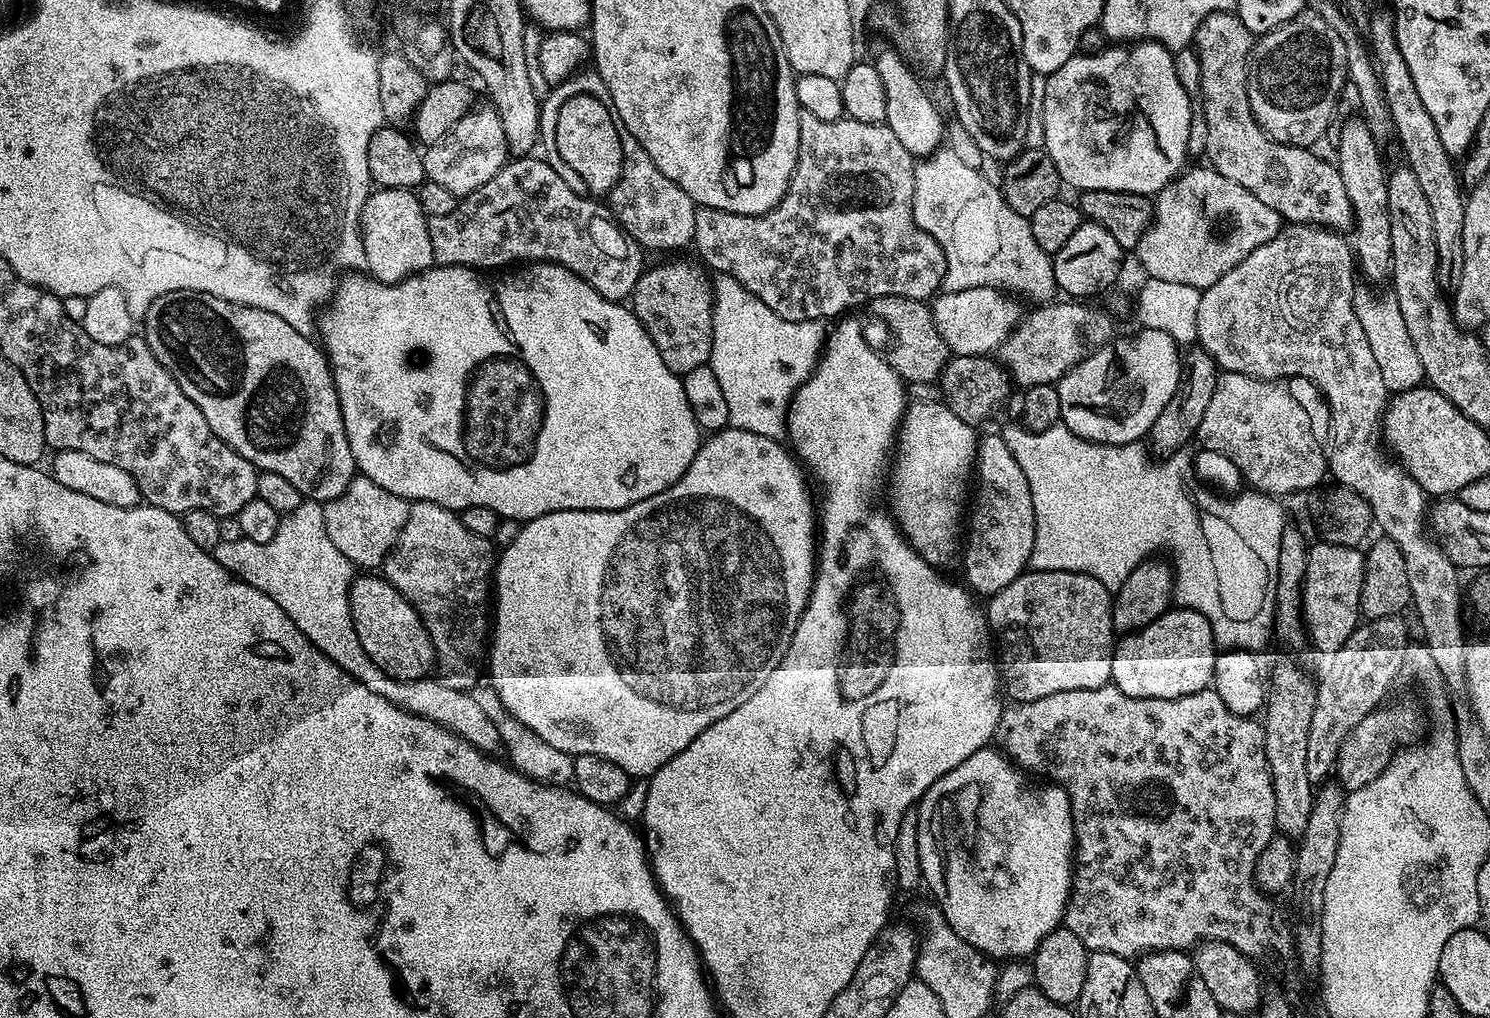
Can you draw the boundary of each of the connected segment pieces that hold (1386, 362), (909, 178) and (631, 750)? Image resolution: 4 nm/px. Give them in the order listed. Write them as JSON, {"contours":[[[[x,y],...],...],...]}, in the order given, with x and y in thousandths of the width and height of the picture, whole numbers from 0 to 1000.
{"contours":[[[[915,281],[911,282],[910,307],[911,316],[914,316],[914,324],[917,324],[918,329],[919,344],[922,344],[922,352],[925,352],[925,363],[928,363],[928,375],[930,375],[932,386],[936,387],[954,380],[957,373],[956,361],[952,344],[949,344],[946,324],[944,324],[941,305],[938,305],[937,292],[934,289],[923,292],[922,288],[917,287]]],[[[538,109],[538,112],[537,112],[537,119],[536,119],[536,120],[536,120],[536,132],[536,132],[536,133],[537,133],[537,135],[536,135],[536,136],[536,136],[536,155],[535,155],[535,156],[534,156],[534,166],[534,166],[534,167],[533,167],[533,171],[532,171],[532,172],[532,172],[532,174],[531,174],[531,175],[530,175],[530,179],[530,179],[530,180],[529,180],[529,186],[528,186],[528,187],[528,187],[528,191],[527,191],[527,192],[526,192],[526,194],[526,194],[526,194],[524,194],[524,196],[523,196],[523,198],[521,198],[521,200],[521,200],[521,201],[520,201],[520,202],[519,202],[519,203],[518,203],[518,204],[517,204],[517,205],[517,205],[517,207],[516,207],[516,208],[513,208],[513,209],[511,209],[511,211],[511,211],[511,212],[499,212],[499,211],[498,211],[498,210],[493,210],[493,209],[492,209],[492,208],[488,208],[488,207],[487,207],[487,206],[482,206],[482,205],[481,205],[481,204],[473,204],[473,203],[472,203],[472,202],[470,202],[470,203],[468,203],[468,206],[467,206],[467,209],[466,209],[466,210],[466,210],[466,234],[465,234],[465,235],[464,235],[464,240],[465,240],[465,241],[466,241],[466,245],[466,245],[466,244],[467,244],[467,248],[468,248],[468,250],[468,250],[468,250],[470,250],[470,251],[470,251],[470,253],[470,253],[470,252],[469,252],[469,254],[470,254],[470,255],[470,255],[470,256],[472,256],[472,258],[472,258],[472,259],[473,259],[473,260],[474,260],[474,262],[475,262],[475,263],[476,263],[476,264],[478,264],[478,263],[481,263],[481,264],[481,264],[481,265],[480,265],[480,266],[481,266],[481,267],[481,267],[481,268],[483,268],[483,269],[488,269],[488,270],[489,270],[489,271],[491,271],[491,272],[492,272],[492,273],[493,273],[493,274],[494,274],[494,275],[495,275],[495,276],[495,276],[495,277],[498,277],[498,281],[501,281],[501,285],[503,285],[503,289],[506,289],[506,290],[507,290],[507,291],[508,291],[508,292],[509,292],[509,293],[509,293],[509,295],[511,295],[511,296],[511,296],[511,297],[514,297],[514,301],[517,301],[517,305],[519,305],[519,308],[522,308],[522,309],[523,309],[523,310],[524,310],[524,311],[525,311],[525,312],[528,312],[528,313],[528,313],[528,314],[530,314],[530,315],[530,315],[530,316],[538,316],[538,315],[539,315],[539,314],[552,314],[552,315],[555,315],[555,314],[556,314],[556,313],[556,313],[556,311],[556,311],[556,310],[561,310],[561,309],[562,309],[562,310],[561,310],[561,311],[563,311],[563,310],[564,310],[564,309],[564,309],[564,308],[566,308],[566,307],[564,307],[564,308],[563,308],[563,306],[566,306],[566,306],[568,306],[568,305],[568,305],[568,303],[572,303],[572,302],[573,302],[573,301],[574,301],[574,299],[577,299],[577,298],[579,298],[579,297],[579,297],[579,295],[580,295],[580,298],[581,298],[581,297],[585,297],[585,296],[585,296],[585,295],[586,295],[586,294],[587,294],[587,293],[589,293],[589,292],[590,292],[590,291],[602,291],[602,292],[603,292],[603,293],[613,293],[613,294],[614,294],[614,295],[619,295],[619,296],[622,296],[622,295],[623,295],[623,294],[623,294],[623,293],[626,293],[626,292],[628,292],[628,291],[628,291],[628,290],[629,290],[629,288],[630,288],[630,287],[631,287],[631,286],[632,286],[632,283],[632,283],[632,280],[633,280],[633,278],[634,278],[634,270],[634,270],[634,269],[635,269],[635,265],[636,265],[636,264],[636,264],[636,262],[636,262],[636,261],[635,261],[635,250],[634,250],[634,249],[634,249],[634,247],[633,247],[633,246],[632,246],[632,242],[632,242],[632,241],[631,241],[631,240],[630,240],[630,239],[630,239],[630,238],[629,238],[629,237],[628,237],[628,235],[628,235],[628,234],[627,234],[627,233],[626,233],[626,232],[625,232],[625,231],[624,231],[624,230],[621,230],[621,226],[619,226],[619,225],[618,225],[618,224],[617,224],[617,223],[617,223],[617,222],[615,222],[615,220],[615,220],[615,219],[614,219],[614,218],[613,218],[613,210],[613,210],[613,209],[612,209],[612,199],[613,199],[613,198],[613,198],[613,187],[614,187],[614,186],[615,186],[615,162],[615,162],[615,158],[615,158],[615,157],[614,157],[614,156],[613,156],[613,154],[613,154],[613,153],[611,153],[611,152],[611,152],[611,151],[610,151],[610,149],[609,149],[609,148],[609,148],[609,147],[608,147],[608,143],[605,143],[605,139],[603,139],[603,135],[601,135],[601,134],[601,134],[601,132],[600,132],[600,128],[597,128],[597,127],[597,127],[597,126],[596,126],[596,123],[595,123],[595,121],[593,121],[593,122],[585,122],[585,121],[584,121],[584,120],[576,120],[576,119],[575,119],[575,118],[570,118],[570,117],[568,117],[568,116],[564,116],[564,117],[562,117],[562,118],[560,118],[560,119],[560,119],[560,120],[552,120],[552,116],[548,116],[548,115],[548,115],[548,114],[547,114],[547,113],[546,113],[546,112],[544,112],[544,111],[543,111],[543,110],[541,110],[541,109]]],[[[489,418],[485,421],[484,424],[477,425],[470,435],[468,446],[466,450],[466,454],[463,454],[460,466],[458,466],[458,470],[455,473],[452,473],[452,477],[444,481],[444,485],[439,485],[431,493],[424,495],[422,499],[415,499],[414,503],[391,503],[391,501],[370,503],[354,512],[351,516],[348,528],[337,539],[332,554],[332,604],[329,609],[329,632],[326,637],[327,667],[328,664],[330,667],[328,668],[329,674],[333,679],[337,694],[340,694],[340,697],[343,703],[348,705],[348,709],[350,709],[350,713],[353,713],[358,722],[364,725],[364,729],[372,733],[372,737],[381,739],[385,745],[391,741],[401,741],[401,745],[409,745],[409,749],[417,752],[417,756],[420,756],[422,763],[436,764],[445,750],[450,749],[450,745],[452,745],[458,737],[460,737],[460,733],[463,733],[463,729],[466,729],[466,725],[468,725],[468,721],[471,721],[471,717],[474,717],[474,713],[482,709],[482,705],[487,705],[487,701],[490,701],[490,697],[495,697],[495,694],[498,694],[498,690],[501,690],[501,686],[503,686],[503,682],[507,682],[514,671],[514,666],[517,666],[517,662],[519,662],[519,654],[522,654],[522,650],[525,650],[525,646],[533,627],[533,619],[540,605],[540,596],[542,594],[542,585],[545,583],[545,571],[548,569],[549,549],[549,499],[546,494],[546,483],[545,491],[545,483],[542,480],[544,472],[540,461],[534,447],[527,437],[526,441],[523,435],[523,431]]]]}

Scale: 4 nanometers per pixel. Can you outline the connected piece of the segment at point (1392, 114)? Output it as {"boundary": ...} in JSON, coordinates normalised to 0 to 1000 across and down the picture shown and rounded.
{"boundary":[[[929,10],[929,12],[921,11],[920,15],[919,15],[917,28],[918,28],[919,33],[919,32],[921,33],[921,39],[919,38],[919,47],[920,47],[920,50],[922,52],[922,58],[925,64],[925,70],[926,72],[926,85],[928,87],[928,101],[930,103],[930,106],[932,102],[932,114],[933,117],[934,117],[935,124],[937,125],[937,132],[940,136],[940,143],[942,147],[943,153],[945,155],[945,157],[944,157],[944,164],[946,164],[949,167],[949,171],[952,175],[952,179],[954,180],[954,187],[957,191],[957,198],[958,201],[960,201],[960,214],[962,214],[962,242],[964,243],[964,249],[965,250],[965,265],[964,266],[964,269],[966,273],[966,282],[967,284],[969,284],[969,285],[977,285],[980,282],[980,278],[981,277],[981,253],[983,252],[983,247],[981,246],[981,214],[983,213],[983,198],[984,195],[983,190],[982,188],[980,190],[980,185],[981,186],[981,178],[981,178],[981,174],[979,172],[978,162],[976,160],[975,154],[972,152],[972,142],[970,140],[970,135],[966,134],[965,132],[965,124],[962,124],[962,116],[960,116],[960,108],[957,108],[957,104],[956,103],[956,101],[954,100],[954,96],[952,92],[952,84],[949,84],[949,77],[946,77],[946,65],[945,64],[945,57],[941,53],[941,49],[940,48],[940,46],[938,45],[938,41],[937,40],[937,17],[935,16],[934,11],[932,11],[932,10]]]}

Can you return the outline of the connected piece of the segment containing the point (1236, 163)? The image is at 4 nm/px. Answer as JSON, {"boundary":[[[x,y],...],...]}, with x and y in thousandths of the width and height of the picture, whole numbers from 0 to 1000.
{"boundary":[[[829,11],[812,14],[804,26],[801,50],[807,61],[805,94],[808,98],[807,113],[809,120],[809,157],[813,164],[831,179],[844,198],[858,206],[860,217],[864,220],[883,220],[905,230],[910,214],[903,192],[903,182],[896,160],[883,153],[881,145],[870,145],[854,138],[842,116],[838,91],[838,64],[840,57],[842,32],[836,29]]]}

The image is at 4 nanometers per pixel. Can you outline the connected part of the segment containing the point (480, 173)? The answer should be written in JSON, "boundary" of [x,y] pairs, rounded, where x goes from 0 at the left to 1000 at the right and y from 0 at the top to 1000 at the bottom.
{"boundary":[[[330,101],[317,105],[313,111],[310,120],[300,130],[293,141],[287,142],[285,149],[285,172],[287,176],[294,179],[299,187],[302,187],[307,194],[311,194],[321,187],[321,183],[326,183],[334,167],[337,167],[342,156],[340,128],[337,128],[337,120]]]}

